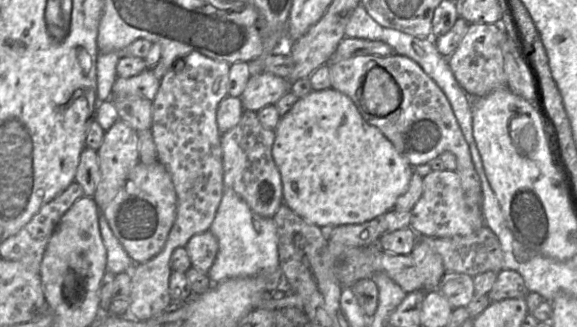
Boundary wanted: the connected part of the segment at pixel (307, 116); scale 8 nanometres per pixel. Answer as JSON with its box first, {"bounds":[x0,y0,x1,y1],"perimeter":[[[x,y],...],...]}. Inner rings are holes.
{"bounds":[272,87,414,229],"perimeter":[[[332,87],[319,91],[312,90],[306,96],[299,98],[293,107],[281,117],[280,122],[275,128],[272,156],[281,175],[283,203],[290,207],[297,215],[322,229],[330,229],[346,224],[362,224],[376,217],[383,216],[395,207],[396,200],[407,190],[414,173],[413,166],[396,150],[384,134],[364,120],[354,102],[347,95]]]}

